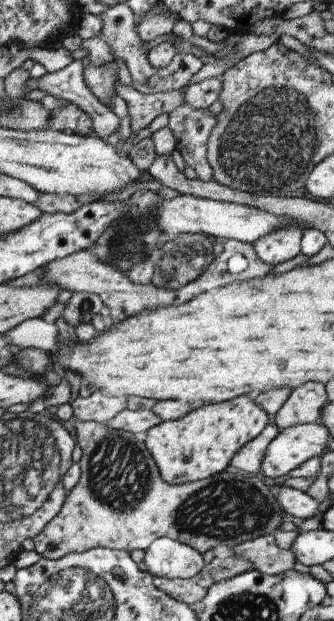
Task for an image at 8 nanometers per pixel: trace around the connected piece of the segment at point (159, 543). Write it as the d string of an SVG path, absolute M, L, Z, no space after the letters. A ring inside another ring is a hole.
M158 538L145 552L143 561L153 577L193 578L205 566L198 550L170 538Z

